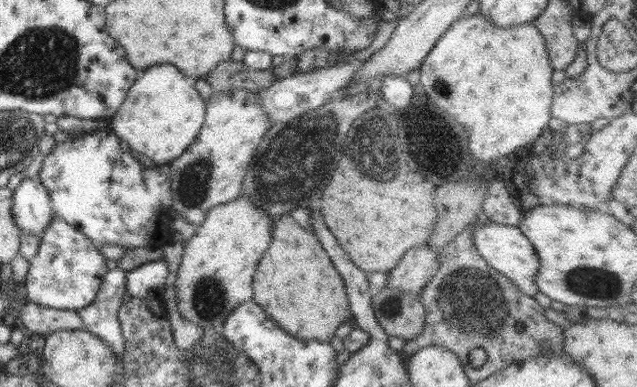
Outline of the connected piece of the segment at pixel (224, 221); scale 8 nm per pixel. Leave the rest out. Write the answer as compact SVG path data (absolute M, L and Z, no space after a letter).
M245 195L212 207L205 221L196 227L196 233L186 242L174 283L178 311L184 319L196 323L204 332L220 332L232 310L253 299L253 275L261 255L268 249L273 219L274 216L251 203Z

